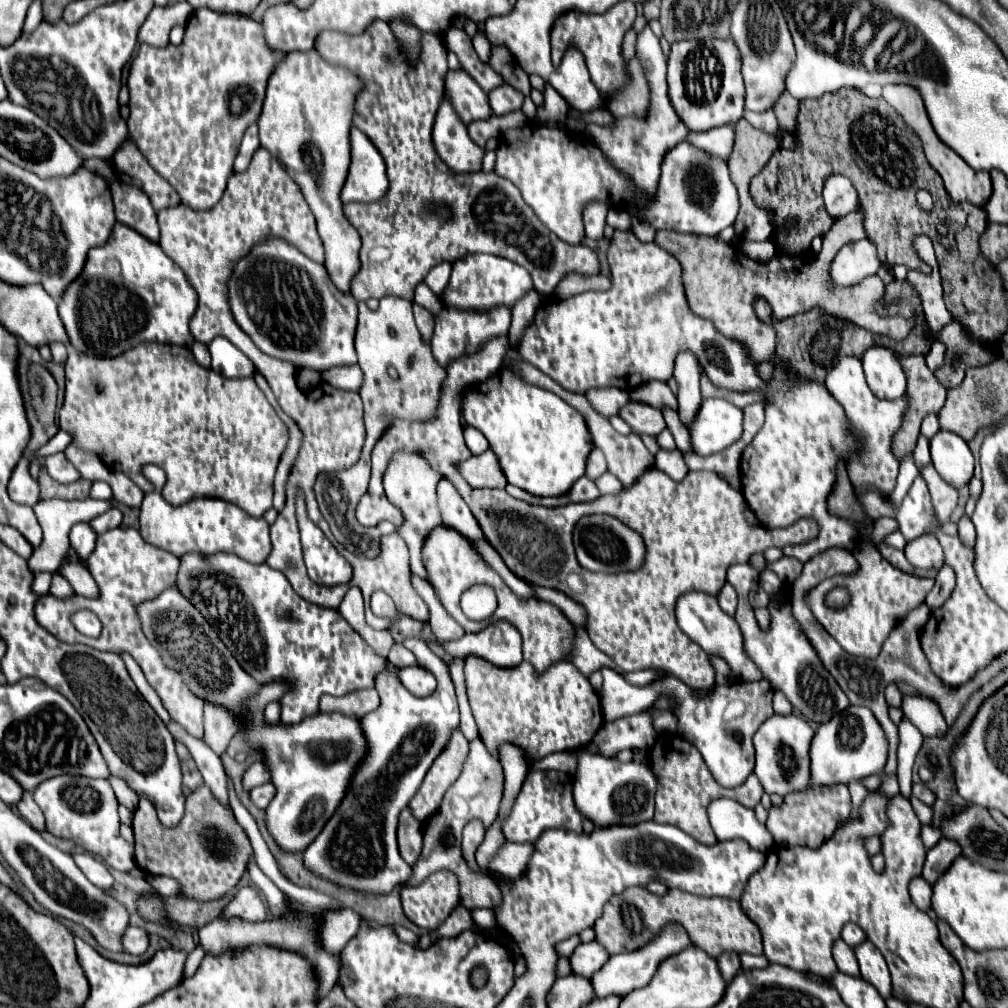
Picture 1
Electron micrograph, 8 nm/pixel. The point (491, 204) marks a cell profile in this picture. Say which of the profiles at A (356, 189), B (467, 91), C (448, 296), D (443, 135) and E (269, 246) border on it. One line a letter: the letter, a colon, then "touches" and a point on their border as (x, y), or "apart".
A: touches (383, 161)
B: touches (443, 83)
C: touches (501, 257)
D: touches (438, 155)
E: touches (353, 296)

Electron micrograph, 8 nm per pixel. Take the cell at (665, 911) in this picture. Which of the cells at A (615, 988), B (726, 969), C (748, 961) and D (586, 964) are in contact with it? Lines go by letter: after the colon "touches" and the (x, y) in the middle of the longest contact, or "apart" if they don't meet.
A: touches (655, 937)
B: touches (726, 951)
C: touches (750, 953)
D: touches (602, 946)

